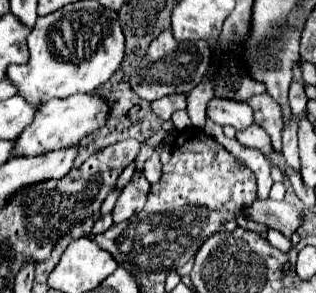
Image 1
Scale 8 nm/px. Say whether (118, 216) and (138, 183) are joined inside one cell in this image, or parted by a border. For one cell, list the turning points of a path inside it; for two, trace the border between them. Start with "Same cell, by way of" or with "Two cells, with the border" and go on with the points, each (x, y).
Same cell, by way of (127, 199)

